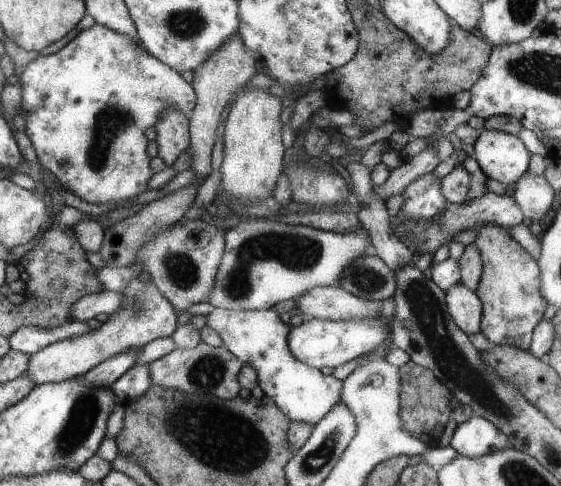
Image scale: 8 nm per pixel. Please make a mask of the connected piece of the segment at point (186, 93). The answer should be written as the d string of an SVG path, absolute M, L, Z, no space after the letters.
M91 25L85 31L81 31L67 45L61 47L59 51L51 53L51 55L39 55L27 63L25 69L19 75L19 85L21 86L21 103L19 103L18 113L22 115L25 121L25 135L29 138L33 149L35 149L35 157L38 163L56 179L59 183L69 191L70 194L79 198L79 200L87 203L125 203L127 199L143 193L147 189L147 181L151 177L151 169L149 169L149 157L145 151L148 140L145 139L143 131L155 125L155 121L161 117L161 113L165 109L179 109L181 113L187 115L193 110L196 103L195 91L192 85L187 83L181 75L175 73L173 69L169 69L167 65L157 61L155 57L151 57L142 45L137 45L135 41L131 41L127 35L121 35L116 31L111 31L103 25Z

